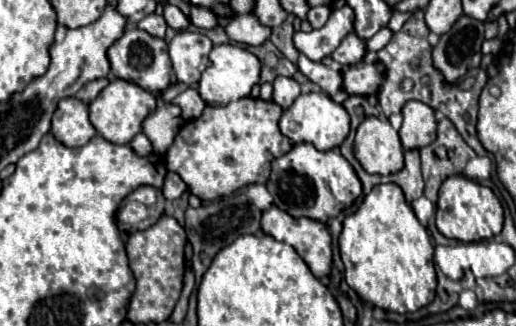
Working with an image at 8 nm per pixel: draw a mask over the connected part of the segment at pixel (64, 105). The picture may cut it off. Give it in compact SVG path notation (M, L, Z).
M68 97L58 103L50 133L66 147L82 147L96 135L96 129L88 119L88 107L80 99Z

